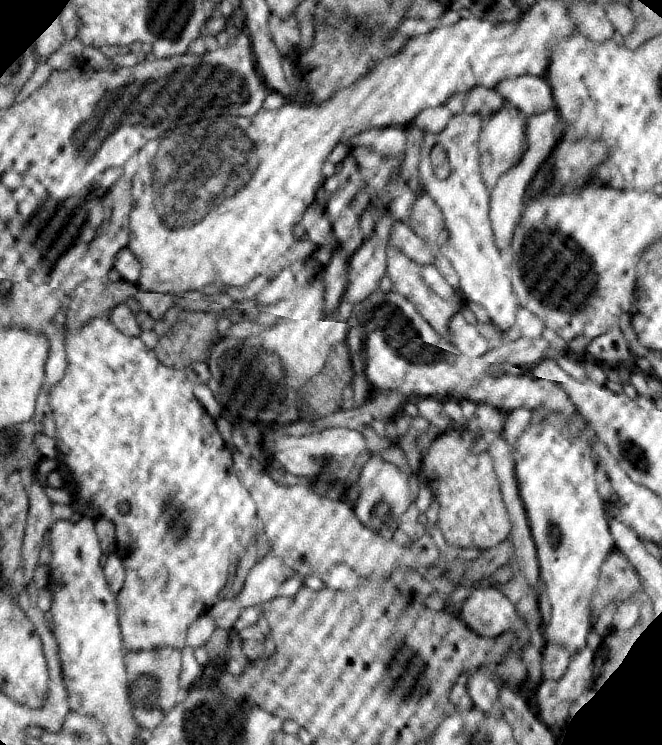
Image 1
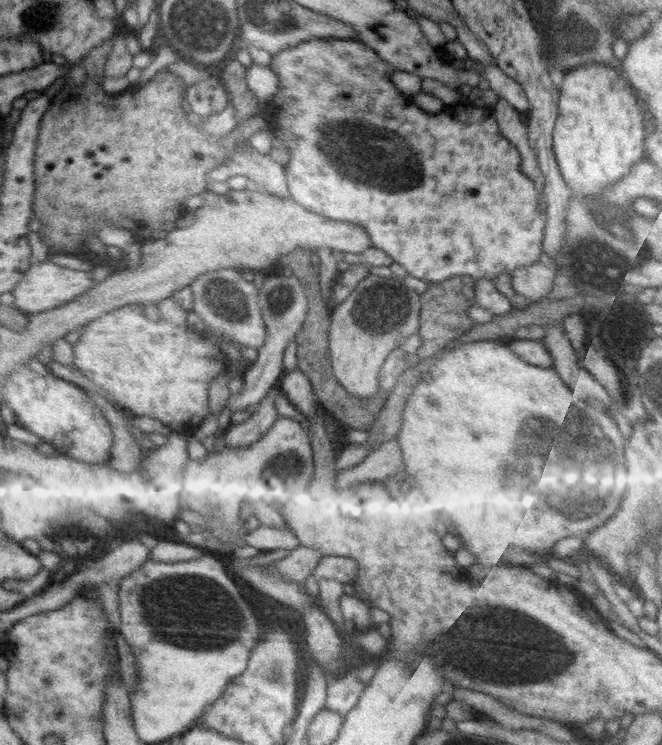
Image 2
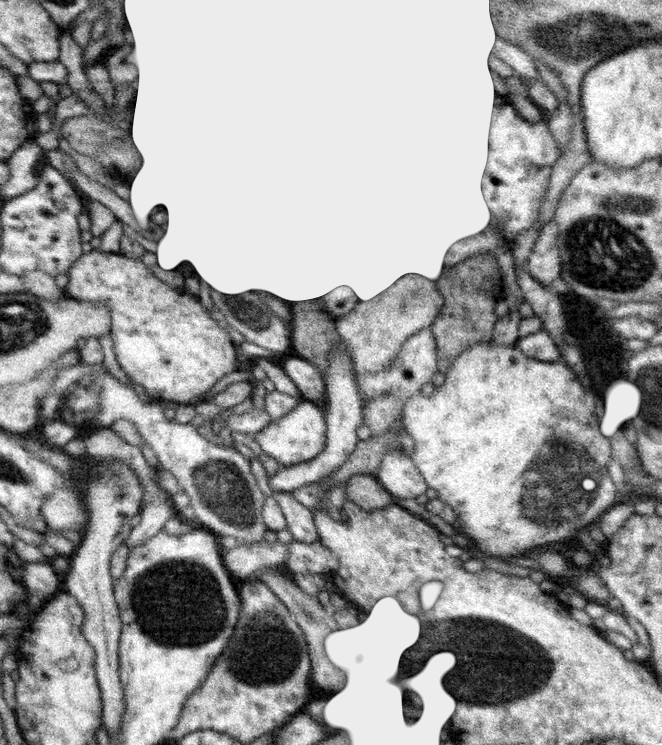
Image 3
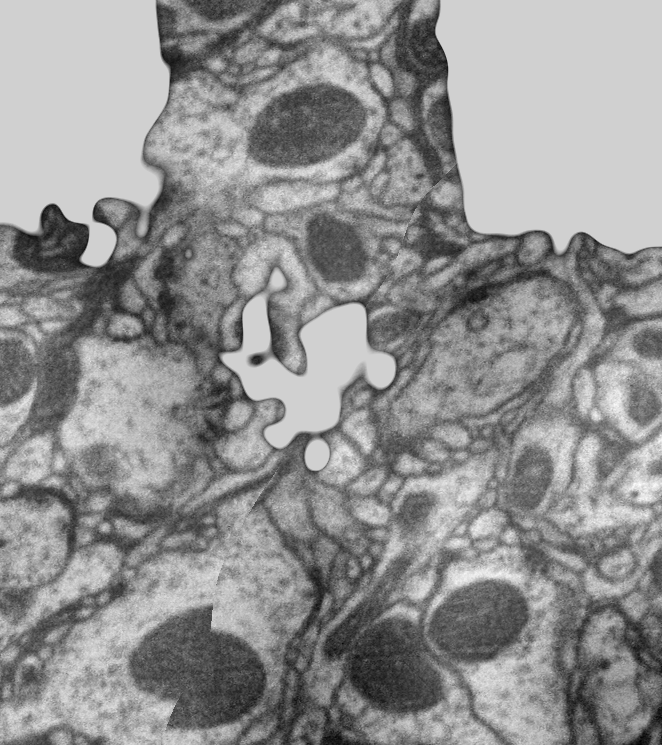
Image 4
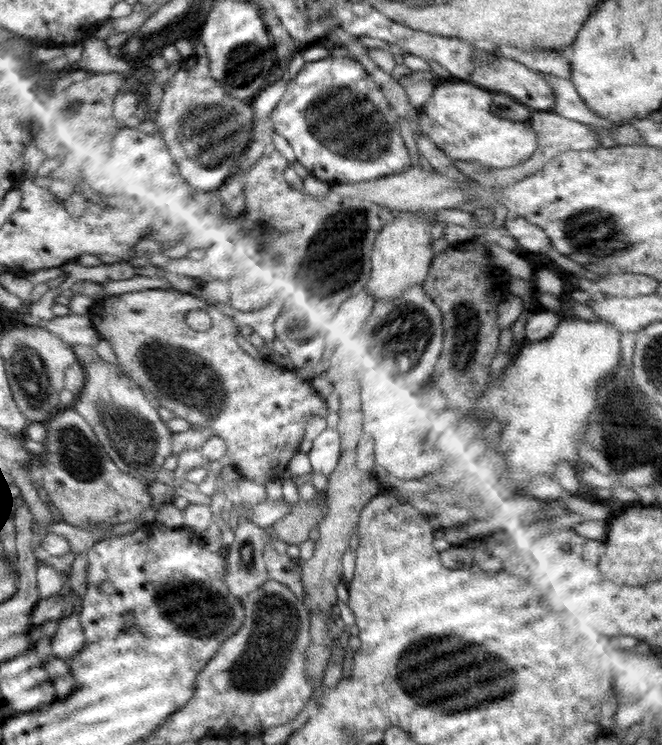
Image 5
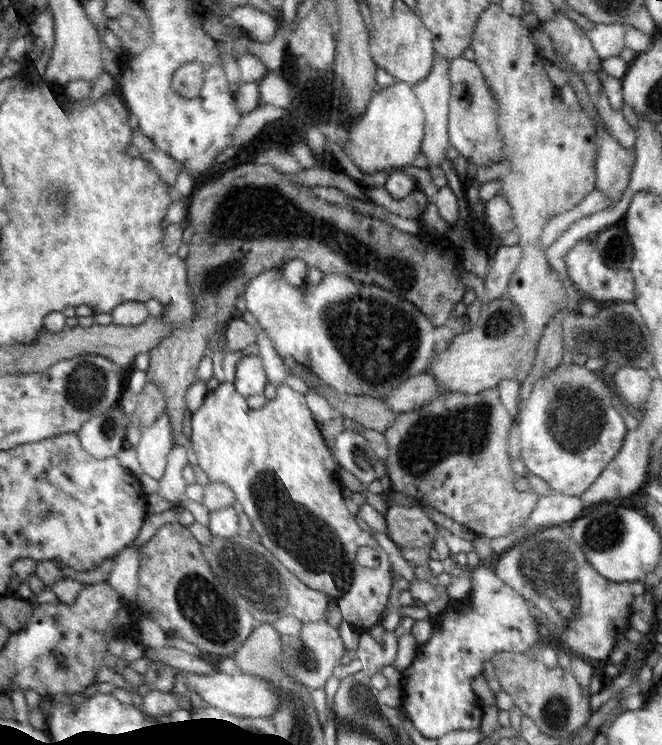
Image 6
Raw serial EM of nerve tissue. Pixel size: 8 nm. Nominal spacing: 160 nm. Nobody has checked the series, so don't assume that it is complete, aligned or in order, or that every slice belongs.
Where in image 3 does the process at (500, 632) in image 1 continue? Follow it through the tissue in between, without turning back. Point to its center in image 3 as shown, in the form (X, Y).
(165, 338)

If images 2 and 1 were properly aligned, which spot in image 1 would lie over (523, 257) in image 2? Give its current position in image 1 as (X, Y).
(104, 346)

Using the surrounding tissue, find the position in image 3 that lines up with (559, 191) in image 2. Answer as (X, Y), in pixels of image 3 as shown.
(580, 185)

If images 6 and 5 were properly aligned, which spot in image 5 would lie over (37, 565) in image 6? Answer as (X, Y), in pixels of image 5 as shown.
(74, 615)

